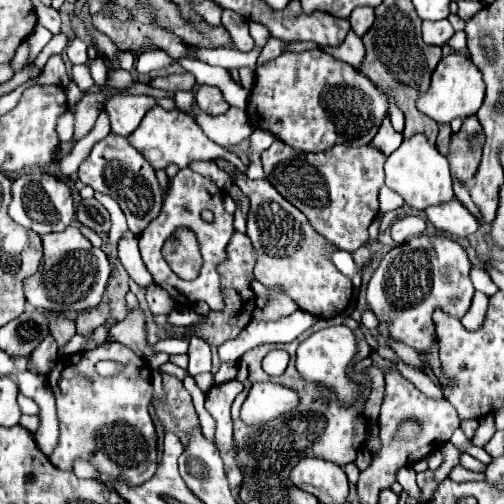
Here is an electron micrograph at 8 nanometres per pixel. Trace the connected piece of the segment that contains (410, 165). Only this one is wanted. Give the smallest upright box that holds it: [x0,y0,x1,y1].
[384,134,454,212]

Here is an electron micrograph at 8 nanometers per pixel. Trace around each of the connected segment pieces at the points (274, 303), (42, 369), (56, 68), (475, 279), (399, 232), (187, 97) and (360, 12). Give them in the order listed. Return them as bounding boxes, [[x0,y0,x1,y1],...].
[[254,294,298,320],[32,334,58,374],[36,54,70,88],[470,268,498,296],[392,216,426,246],[176,90,194,114],[348,6,374,38]]

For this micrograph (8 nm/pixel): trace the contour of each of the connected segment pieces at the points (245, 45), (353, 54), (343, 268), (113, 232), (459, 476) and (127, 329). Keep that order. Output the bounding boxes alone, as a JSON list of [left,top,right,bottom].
[[222,10,254,52],[322,32,366,68],[330,250,360,290],[94,192,128,244],[450,466,484,482],[110,292,154,358]]

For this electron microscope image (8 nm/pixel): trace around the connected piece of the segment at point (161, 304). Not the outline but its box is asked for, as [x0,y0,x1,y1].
[146,284,176,316]

